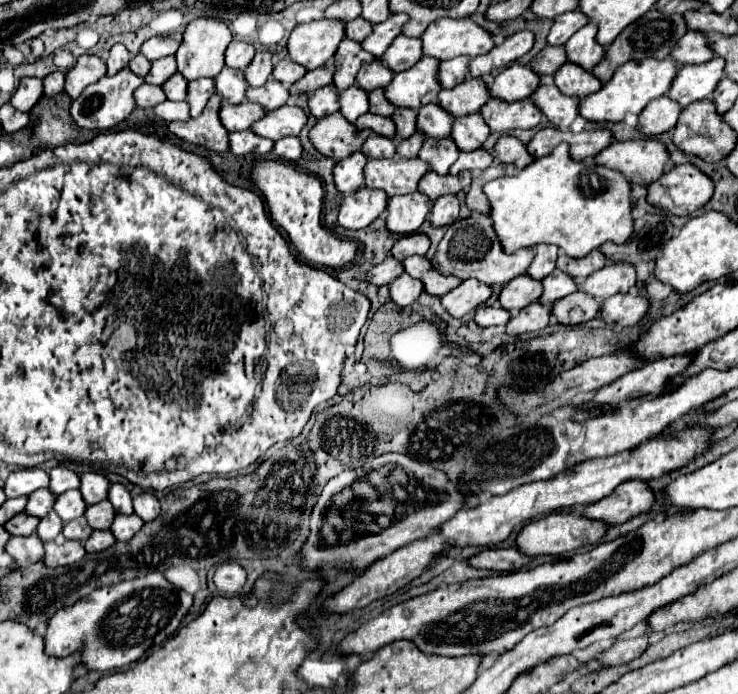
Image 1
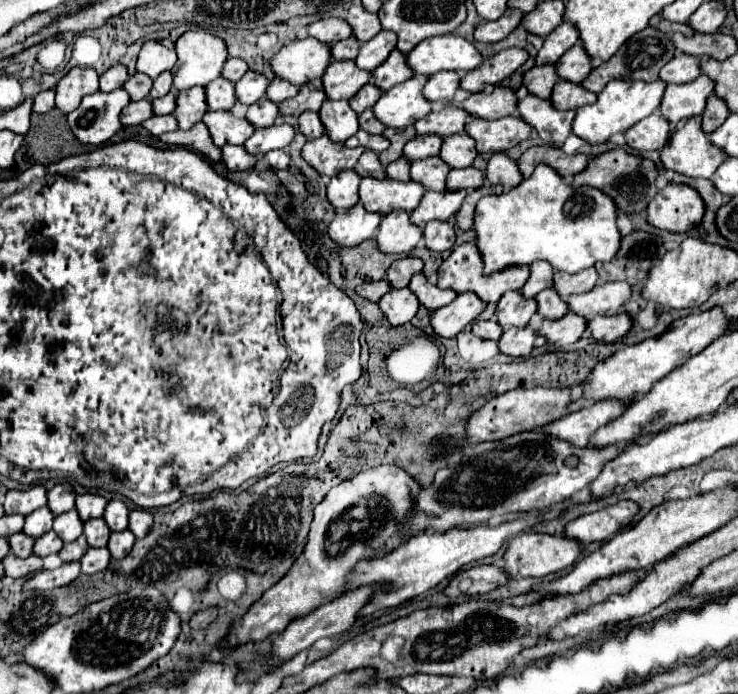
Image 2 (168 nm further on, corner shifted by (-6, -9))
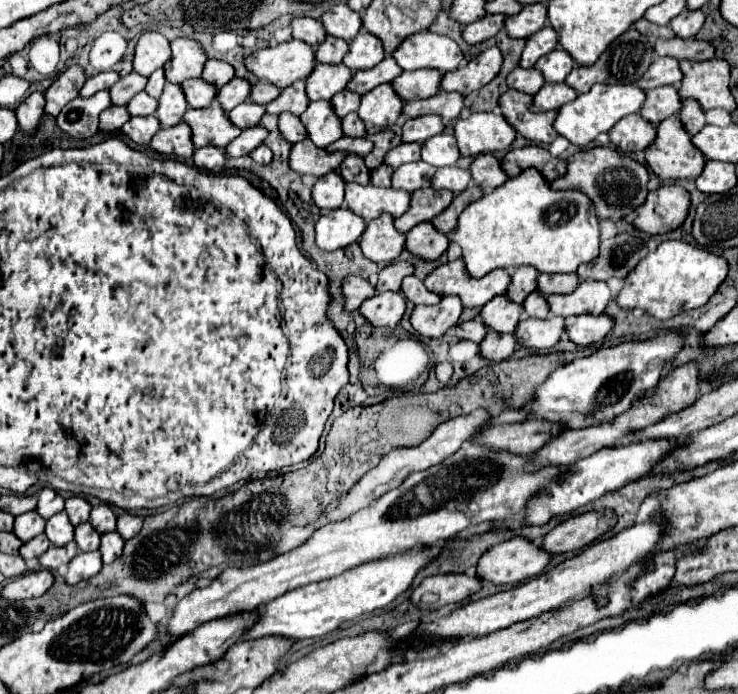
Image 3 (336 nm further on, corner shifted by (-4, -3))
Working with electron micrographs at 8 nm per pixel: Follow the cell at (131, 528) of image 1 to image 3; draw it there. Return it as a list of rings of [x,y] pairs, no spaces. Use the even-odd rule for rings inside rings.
[[[116,531],[102,535],[102,545],[100,545],[102,563],[112,563],[116,557],[120,557],[122,547],[124,547],[124,539],[118,537]]]

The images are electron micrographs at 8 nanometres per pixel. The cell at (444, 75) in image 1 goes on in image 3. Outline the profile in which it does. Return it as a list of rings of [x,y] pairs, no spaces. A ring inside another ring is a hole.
[[[418,69],[418,71],[404,71],[400,77],[392,81],[392,89],[402,101],[416,101],[424,97],[432,97],[432,93],[440,91],[440,77],[432,69]]]

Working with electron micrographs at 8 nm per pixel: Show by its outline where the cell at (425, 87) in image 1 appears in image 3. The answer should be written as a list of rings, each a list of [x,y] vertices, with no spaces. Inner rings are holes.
[[[384,83],[374,87],[366,95],[362,95],[362,101],[356,113],[366,125],[390,127],[400,119],[402,105],[404,103],[400,101],[400,97],[396,97],[390,83]]]

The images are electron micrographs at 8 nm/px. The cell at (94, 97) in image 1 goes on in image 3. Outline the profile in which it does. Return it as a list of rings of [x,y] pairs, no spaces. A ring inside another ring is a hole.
[[[98,91],[96,95],[86,99],[76,97],[60,111],[56,123],[70,137],[92,137],[94,133],[98,133],[98,115],[110,105],[112,103],[108,91]]]

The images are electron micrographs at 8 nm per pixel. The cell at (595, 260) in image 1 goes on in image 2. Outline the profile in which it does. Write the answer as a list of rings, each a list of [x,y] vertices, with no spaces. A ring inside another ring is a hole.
[[[590,267],[590,271],[580,271],[580,273],[556,271],[554,273],[554,289],[566,299],[566,295],[590,291],[598,283],[598,279],[600,277],[594,267]]]

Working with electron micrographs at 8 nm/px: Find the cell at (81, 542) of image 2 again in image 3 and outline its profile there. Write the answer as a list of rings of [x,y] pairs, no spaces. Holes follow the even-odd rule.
[[[70,541],[68,545],[64,545],[64,547],[60,547],[60,549],[50,547],[50,549],[38,559],[38,563],[40,563],[40,567],[46,569],[46,571],[56,571],[60,565],[68,563],[74,555],[78,555],[78,549],[76,549],[76,543]]]

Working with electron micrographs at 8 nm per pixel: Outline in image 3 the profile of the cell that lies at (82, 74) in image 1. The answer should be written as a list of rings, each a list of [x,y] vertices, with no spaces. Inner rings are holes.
[[[72,65],[70,69],[66,69],[46,89],[46,93],[44,93],[44,97],[46,97],[46,109],[44,109],[44,113],[56,117],[66,103],[70,103],[72,99],[78,97],[78,91],[82,89],[84,81],[86,81],[86,77],[84,77],[84,73],[82,73],[82,69],[78,65]]]

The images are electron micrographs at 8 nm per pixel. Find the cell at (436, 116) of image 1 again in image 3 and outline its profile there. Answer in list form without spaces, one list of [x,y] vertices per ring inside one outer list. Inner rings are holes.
[[[400,143],[398,147],[390,149],[384,157],[384,165],[398,169],[404,163],[420,161],[420,143]]]

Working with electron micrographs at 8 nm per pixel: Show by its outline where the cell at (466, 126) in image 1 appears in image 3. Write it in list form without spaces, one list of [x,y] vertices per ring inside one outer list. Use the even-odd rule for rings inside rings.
[[[440,133],[440,135],[430,137],[428,141],[422,143],[422,161],[430,163],[434,167],[456,165],[458,159],[460,159],[460,153],[458,153],[454,135]]]

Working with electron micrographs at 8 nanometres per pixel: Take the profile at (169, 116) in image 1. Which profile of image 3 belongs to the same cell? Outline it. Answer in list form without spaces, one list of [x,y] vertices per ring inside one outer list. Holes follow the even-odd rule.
[[[148,115],[148,117],[130,117],[130,121],[126,121],[120,131],[126,137],[130,137],[134,143],[148,145],[158,129],[160,129],[160,125],[158,125],[156,117]]]

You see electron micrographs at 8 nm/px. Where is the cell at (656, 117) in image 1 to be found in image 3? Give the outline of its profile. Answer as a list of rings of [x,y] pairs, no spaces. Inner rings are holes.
[[[636,113],[620,119],[608,131],[608,137],[622,153],[634,153],[644,151],[652,143],[652,137],[656,137],[656,131],[654,125],[648,125],[648,121],[644,121],[640,113]]]

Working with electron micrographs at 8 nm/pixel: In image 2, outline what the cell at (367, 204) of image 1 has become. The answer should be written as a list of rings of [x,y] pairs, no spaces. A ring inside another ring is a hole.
[[[358,203],[352,209],[340,211],[336,215],[336,219],[330,223],[328,233],[338,245],[354,247],[354,245],[360,245],[362,241],[374,237],[374,233],[380,227],[380,219],[382,219],[380,213],[366,211]]]

